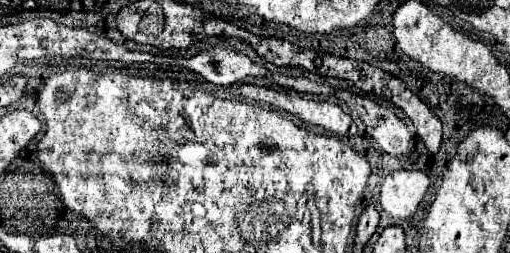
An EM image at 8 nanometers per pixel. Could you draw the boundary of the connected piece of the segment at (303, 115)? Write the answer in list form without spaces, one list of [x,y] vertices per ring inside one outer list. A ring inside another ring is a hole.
[[[242,84],[240,94],[246,100],[252,102],[266,102],[276,108],[282,108],[294,116],[298,116],[298,122],[304,122],[306,126],[322,126],[328,132],[336,132],[342,136],[354,136],[357,134],[357,126],[354,120],[332,102],[314,102],[306,100],[302,96],[288,96],[286,92],[274,90],[270,86],[258,86],[258,84]]]

